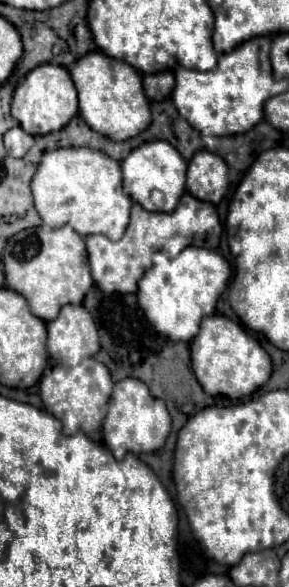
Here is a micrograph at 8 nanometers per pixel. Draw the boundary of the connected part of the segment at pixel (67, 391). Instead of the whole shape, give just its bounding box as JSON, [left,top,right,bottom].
[39,357,113,435]

